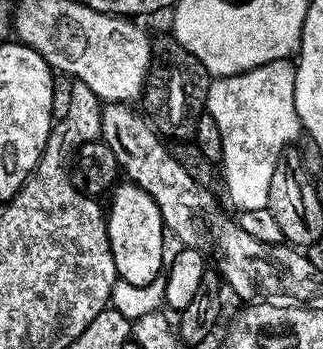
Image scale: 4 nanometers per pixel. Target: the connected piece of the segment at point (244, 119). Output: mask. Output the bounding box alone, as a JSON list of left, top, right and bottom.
[205,59,301,211]

